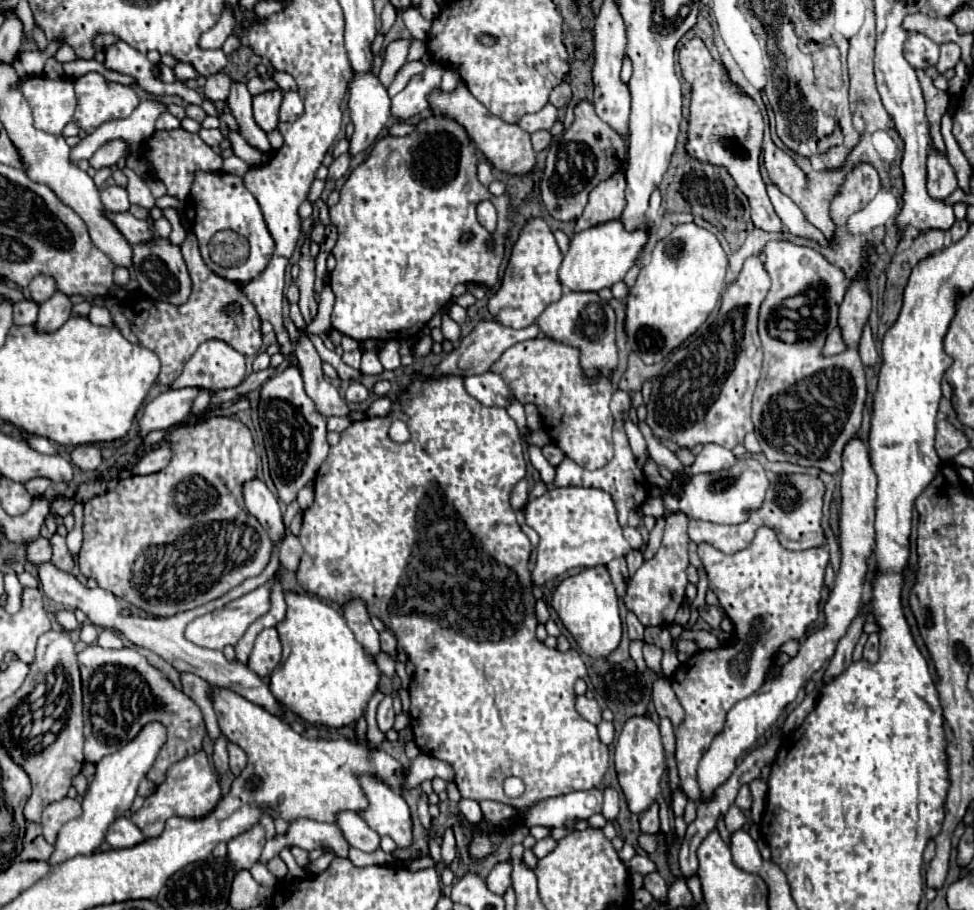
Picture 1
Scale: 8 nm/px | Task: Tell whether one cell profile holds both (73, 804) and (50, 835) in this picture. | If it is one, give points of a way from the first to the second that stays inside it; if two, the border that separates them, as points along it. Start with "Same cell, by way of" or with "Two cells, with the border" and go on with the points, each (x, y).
Same cell, by way of (55, 816)

